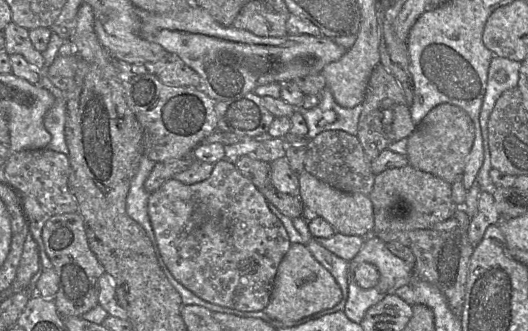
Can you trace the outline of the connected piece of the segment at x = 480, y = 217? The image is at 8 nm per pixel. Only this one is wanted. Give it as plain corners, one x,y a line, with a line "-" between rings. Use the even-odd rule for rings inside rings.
481,190
478,199
476,215
471,218
468,229
470,244
475,248
482,240
486,229
490,225
499,224
502,219
499,214
494,197
490,191

